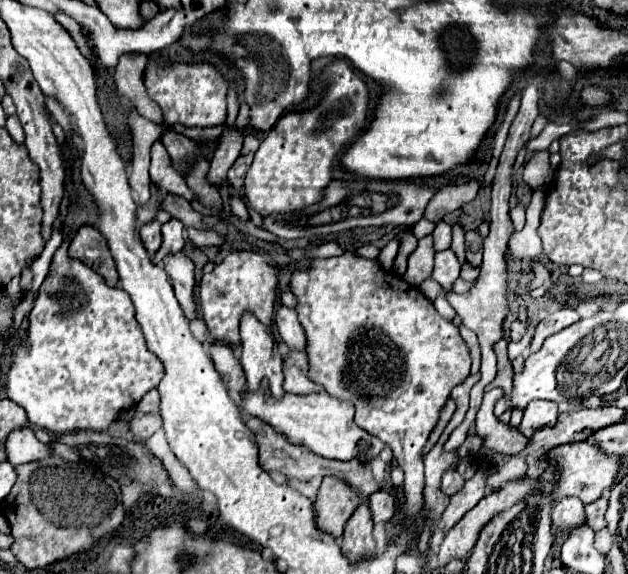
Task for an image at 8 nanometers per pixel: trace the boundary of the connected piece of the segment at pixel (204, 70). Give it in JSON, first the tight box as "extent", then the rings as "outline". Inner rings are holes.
{"extent":[144,58,228,128],"outline":[[[154,58],[148,60],[144,72],[148,96],[160,106],[164,124],[182,124],[186,128],[222,126],[226,122],[226,90],[228,84],[220,70],[210,62],[200,64],[170,64],[162,66]],[[224,116],[224,122],[220,120]]]}

